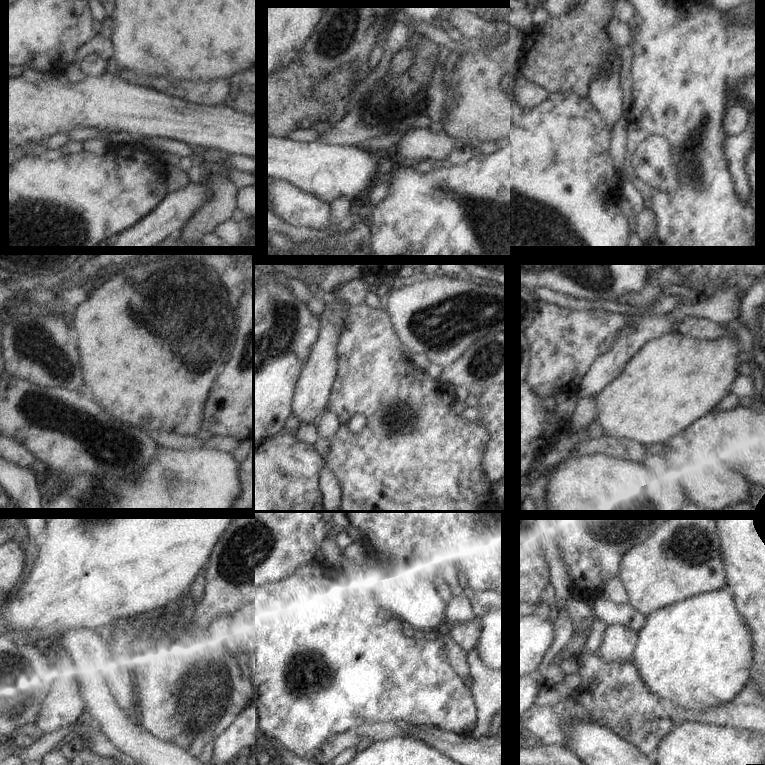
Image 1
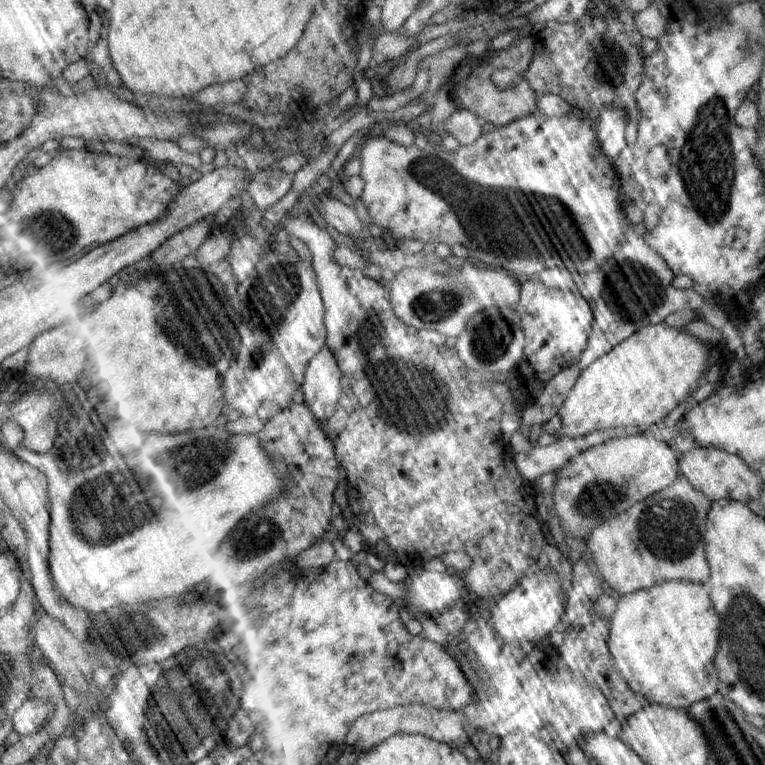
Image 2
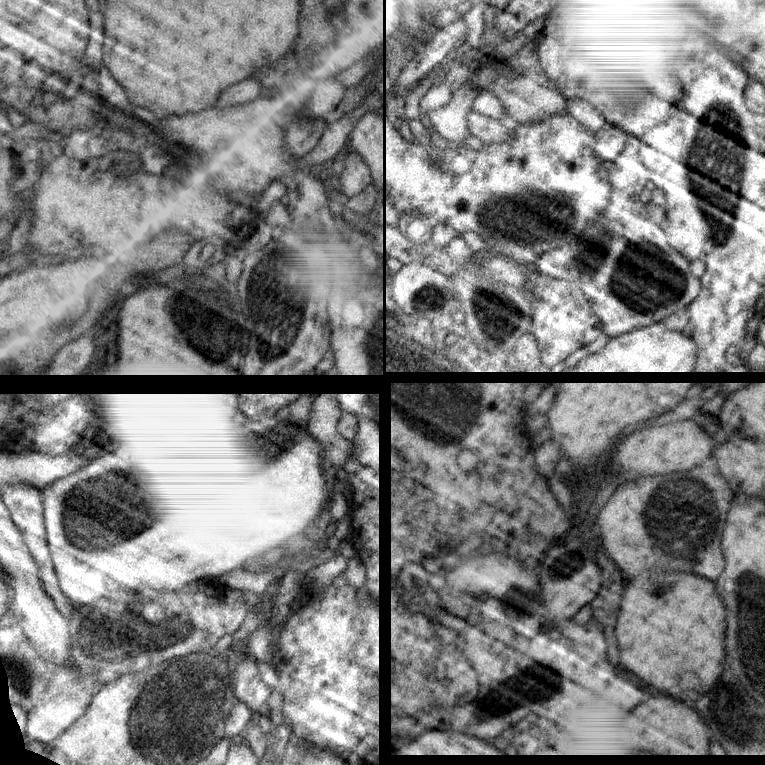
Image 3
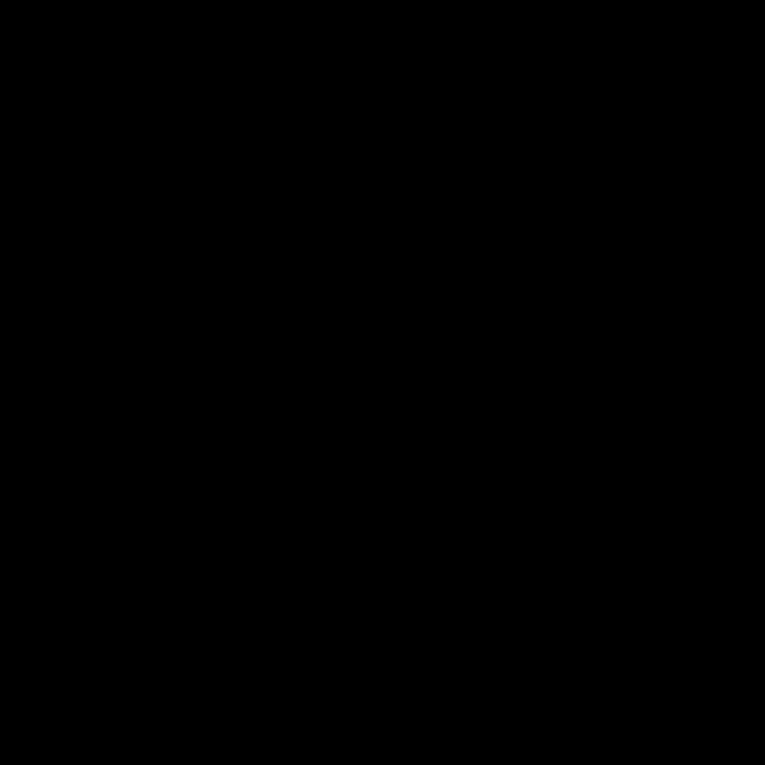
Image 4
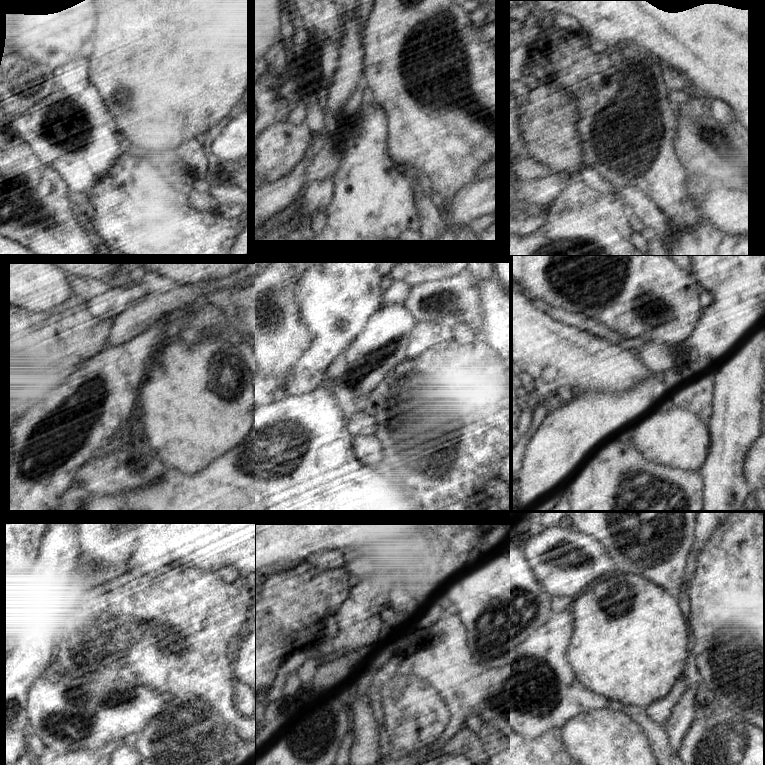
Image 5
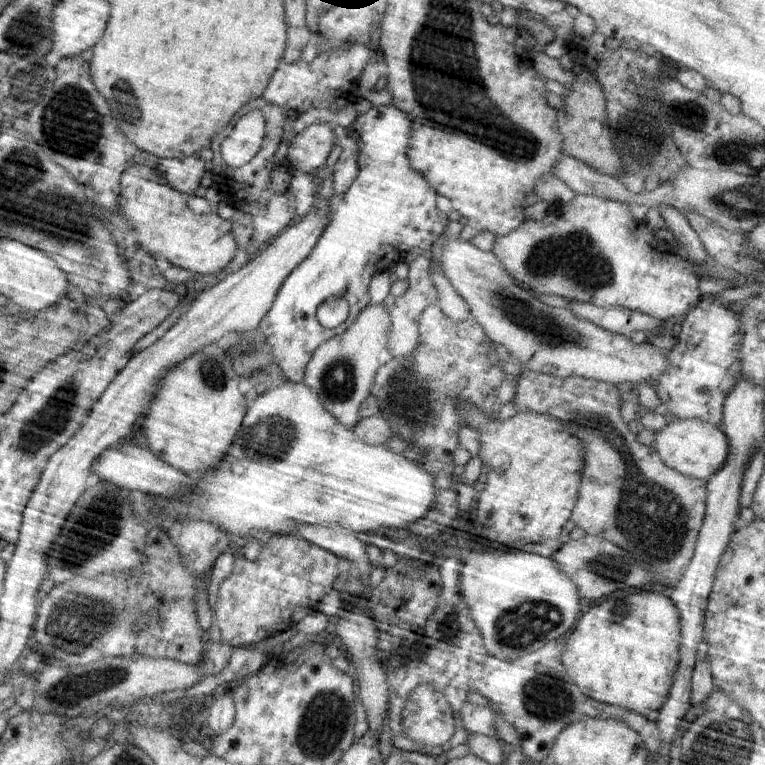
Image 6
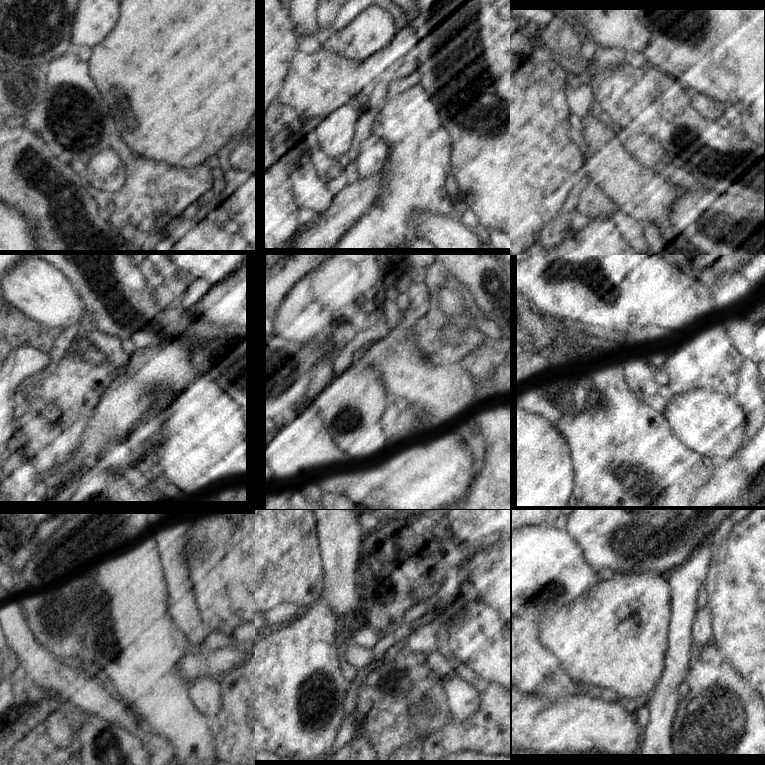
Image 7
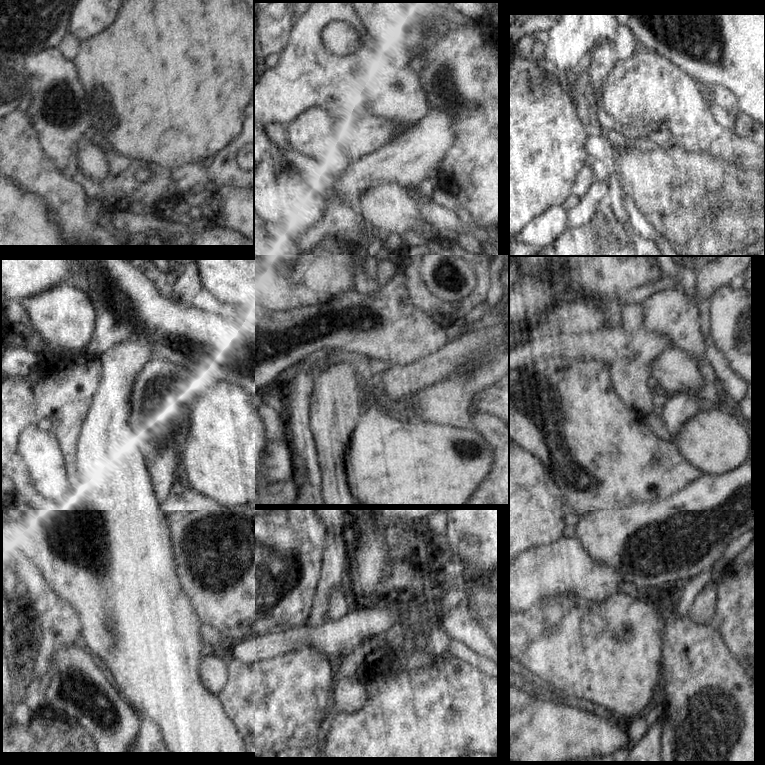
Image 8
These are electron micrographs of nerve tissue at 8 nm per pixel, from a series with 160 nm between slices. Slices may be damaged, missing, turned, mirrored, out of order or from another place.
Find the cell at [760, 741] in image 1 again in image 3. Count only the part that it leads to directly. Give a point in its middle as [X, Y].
[663, 726]

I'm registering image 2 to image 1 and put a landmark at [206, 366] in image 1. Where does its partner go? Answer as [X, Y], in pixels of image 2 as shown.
[213, 360]

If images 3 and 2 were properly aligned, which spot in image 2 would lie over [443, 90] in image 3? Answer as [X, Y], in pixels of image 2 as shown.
[432, 99]

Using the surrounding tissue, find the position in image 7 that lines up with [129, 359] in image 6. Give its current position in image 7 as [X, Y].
[126, 364]

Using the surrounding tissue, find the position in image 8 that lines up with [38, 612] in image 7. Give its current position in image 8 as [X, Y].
[52, 606]

